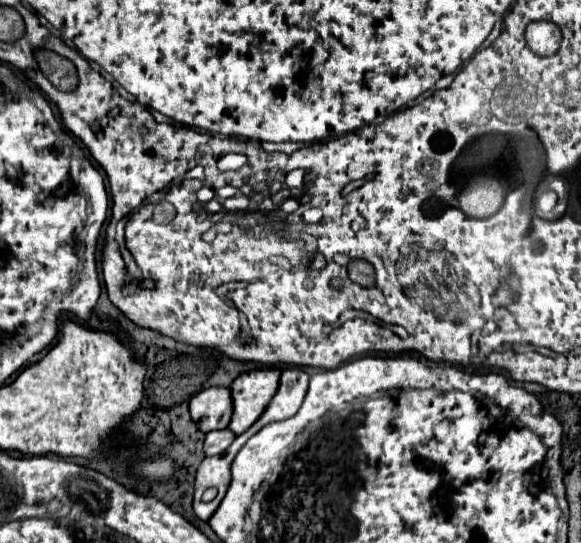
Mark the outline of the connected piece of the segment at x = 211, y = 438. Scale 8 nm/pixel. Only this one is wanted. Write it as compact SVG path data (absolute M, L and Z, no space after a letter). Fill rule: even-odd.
M230 428L208 432L208 434L206 434L206 440L204 440L204 452L206 452L206 456L224 452L224 450L232 444L234 438L236 438L236 434L234 434Z

